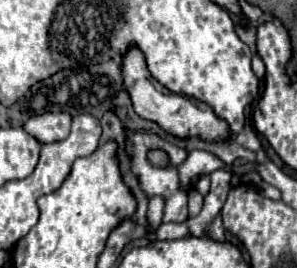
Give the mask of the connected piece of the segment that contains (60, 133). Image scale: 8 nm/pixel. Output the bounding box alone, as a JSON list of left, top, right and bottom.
[24,113,72,143]

